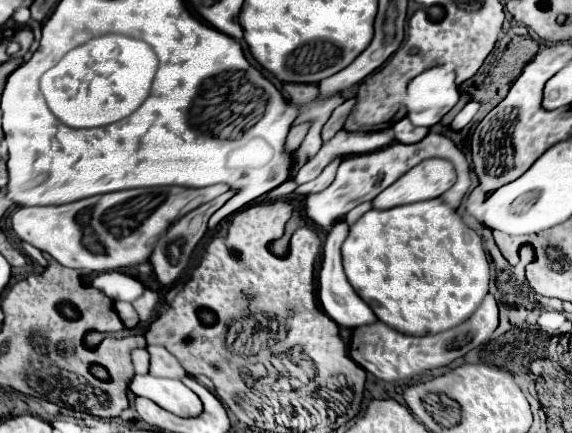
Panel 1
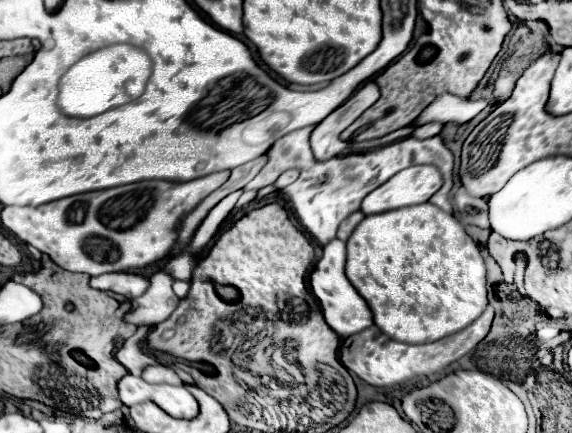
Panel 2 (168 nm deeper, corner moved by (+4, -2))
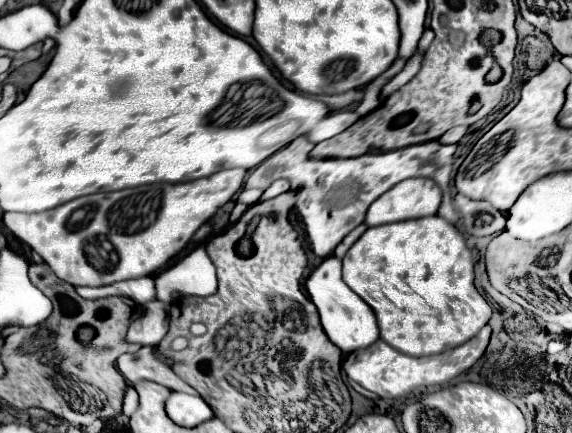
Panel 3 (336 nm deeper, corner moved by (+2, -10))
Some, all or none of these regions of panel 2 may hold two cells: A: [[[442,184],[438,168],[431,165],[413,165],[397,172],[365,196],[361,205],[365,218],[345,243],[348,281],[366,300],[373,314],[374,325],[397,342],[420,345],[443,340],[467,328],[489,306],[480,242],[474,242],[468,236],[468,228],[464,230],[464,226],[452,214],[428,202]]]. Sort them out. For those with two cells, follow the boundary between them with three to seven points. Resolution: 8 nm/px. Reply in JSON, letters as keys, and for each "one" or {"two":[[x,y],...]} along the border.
{"A":{"two":[[427,202],[424,201],[415,205],[407,205],[365,216]]}}

